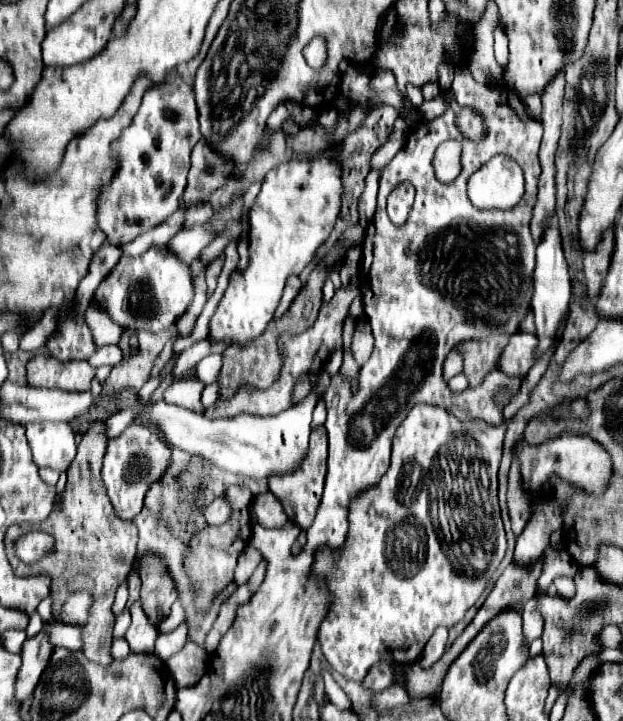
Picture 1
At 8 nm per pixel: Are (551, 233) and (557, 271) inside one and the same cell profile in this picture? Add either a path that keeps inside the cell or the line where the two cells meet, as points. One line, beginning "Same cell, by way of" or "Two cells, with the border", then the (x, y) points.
Same cell, by way of (552, 273)

